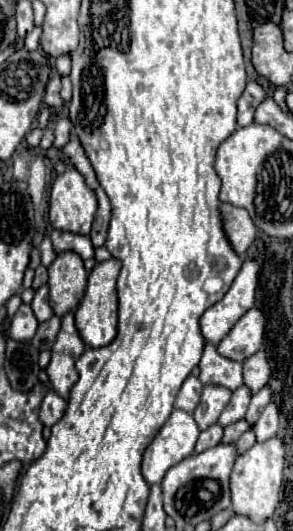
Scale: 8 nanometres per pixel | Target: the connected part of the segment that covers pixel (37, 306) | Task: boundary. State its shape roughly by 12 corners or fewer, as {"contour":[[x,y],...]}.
{"contour":[[49,288],[35,292],[31,308],[39,322],[53,316],[49,306]]}

